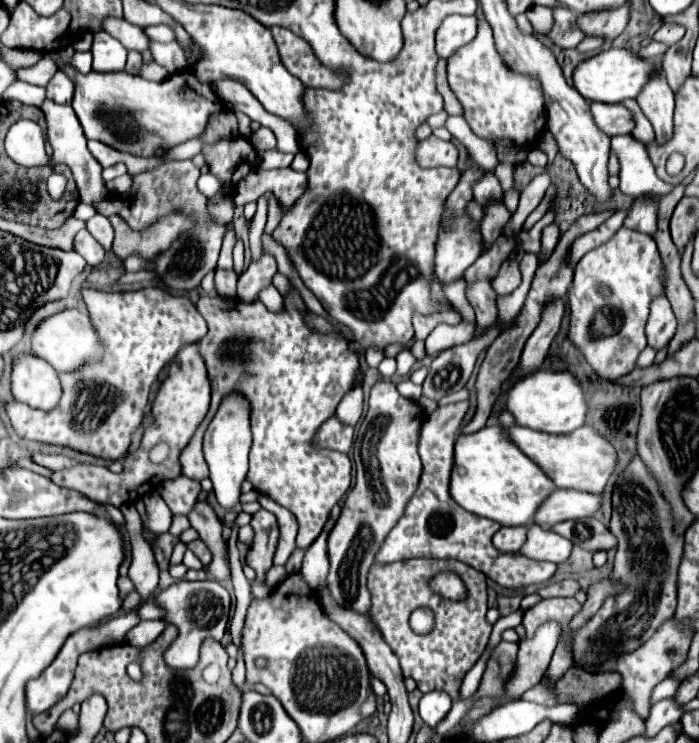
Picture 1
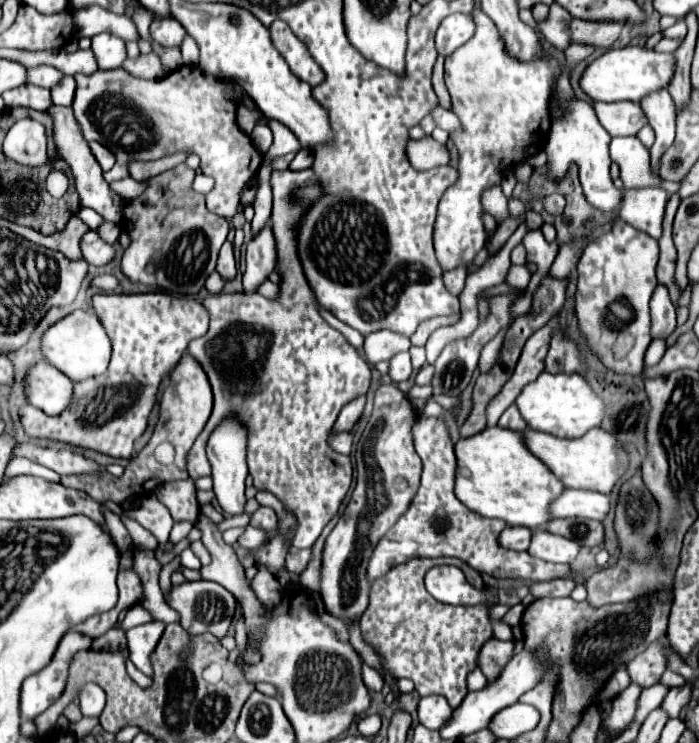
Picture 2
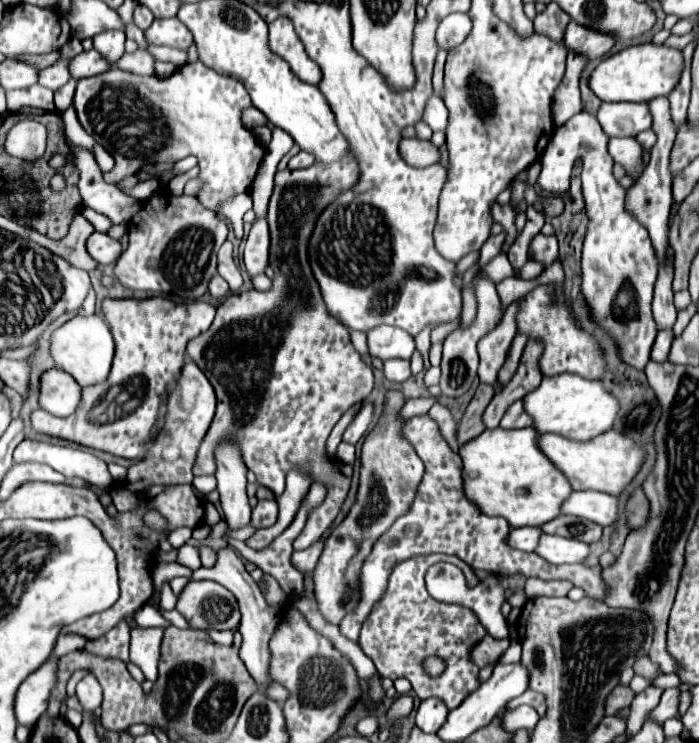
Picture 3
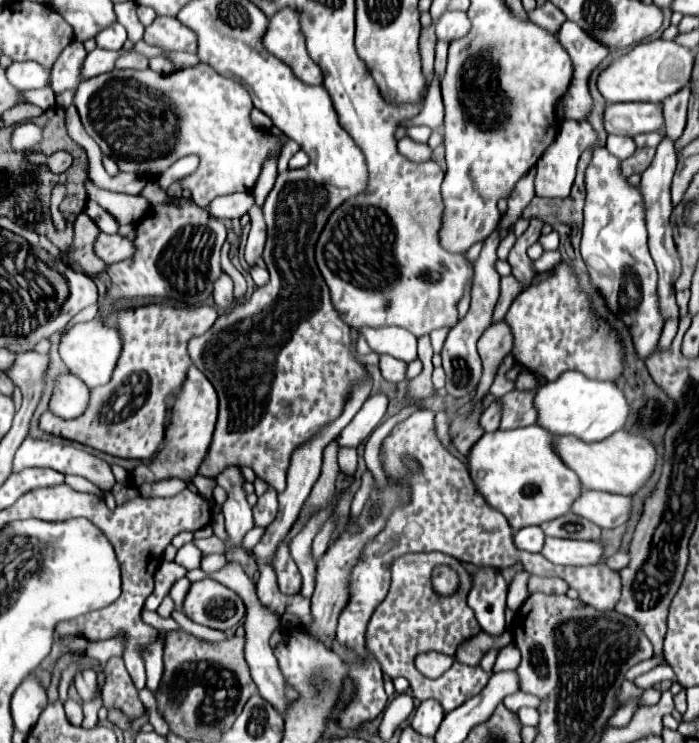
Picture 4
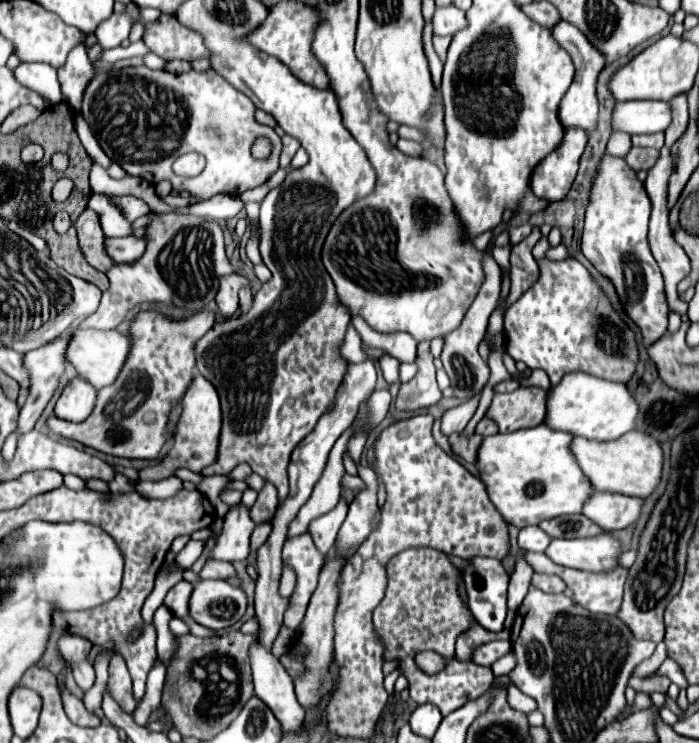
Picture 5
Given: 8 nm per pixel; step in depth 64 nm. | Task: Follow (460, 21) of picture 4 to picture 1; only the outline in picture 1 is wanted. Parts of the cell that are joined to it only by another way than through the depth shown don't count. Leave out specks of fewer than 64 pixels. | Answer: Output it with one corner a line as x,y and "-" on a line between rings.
448,16
442,26
436,30
436,54
448,60
458,48
468,44
478,30
476,16

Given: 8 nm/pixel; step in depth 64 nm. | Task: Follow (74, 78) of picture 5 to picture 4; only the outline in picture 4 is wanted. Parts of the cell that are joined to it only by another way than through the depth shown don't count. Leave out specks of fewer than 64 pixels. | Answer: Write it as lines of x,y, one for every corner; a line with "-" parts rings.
74,40
62,50
62,56
58,56
54,66
50,68
50,86
54,92
64,92
68,88
76,90
76,86
82,80
80,68
82,68
84,56
86,56
86,50
78,40

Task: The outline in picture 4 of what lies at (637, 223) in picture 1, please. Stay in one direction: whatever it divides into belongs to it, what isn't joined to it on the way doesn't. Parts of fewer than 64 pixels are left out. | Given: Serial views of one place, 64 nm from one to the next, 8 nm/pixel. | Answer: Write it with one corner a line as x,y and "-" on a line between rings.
662,134
662,144
656,146
656,156
652,164
642,172
642,180
638,184
638,190
642,192
642,200
646,204
646,228
648,228
648,246
650,254
658,268
658,300
660,300
660,316
664,320
679,317
679,307
674,298
674,282
680,276
680,258
676,244
672,240
672,228
670,228
670,214
672,214
672,202
670,202
670,180
676,170
676,152
674,152
674,140
670,140
666,134

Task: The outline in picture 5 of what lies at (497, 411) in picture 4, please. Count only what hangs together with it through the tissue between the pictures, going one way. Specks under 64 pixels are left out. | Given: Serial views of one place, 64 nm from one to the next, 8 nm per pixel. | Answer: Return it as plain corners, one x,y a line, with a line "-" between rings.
484,416
484,418
478,422
476,432
478,432
478,434
482,434
482,436
492,436
492,434
496,434
496,432
498,432
498,426
494,424
494,420
490,420
488,416

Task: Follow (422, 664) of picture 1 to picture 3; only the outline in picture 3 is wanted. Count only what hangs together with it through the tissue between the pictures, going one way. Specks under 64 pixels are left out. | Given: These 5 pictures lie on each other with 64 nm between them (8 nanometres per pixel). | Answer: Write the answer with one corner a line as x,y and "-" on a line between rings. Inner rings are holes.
430,554
404,560
392,570
382,600
374,604
370,616
364,620
358,644
364,654
372,658
382,678
406,678
412,682
412,688
420,700
436,696
442,698
450,710
454,710
470,692
480,686
478,666
470,660
470,648
478,644
478,640
482,640
488,632
470,608
444,604
428,594
424,574
436,562
456,564
464,572
470,586
478,584
478,576
474,574
474,570
456,556
-
428,656
444,658
446,668
440,676
430,676
424,670
424,658

